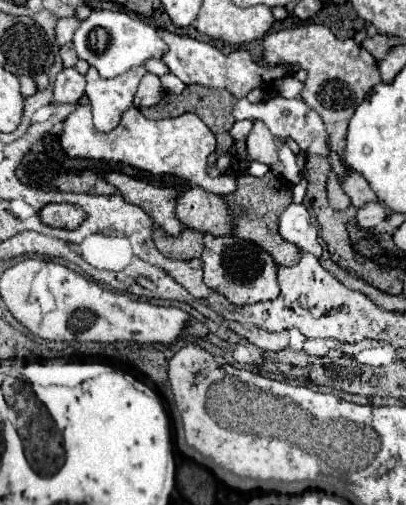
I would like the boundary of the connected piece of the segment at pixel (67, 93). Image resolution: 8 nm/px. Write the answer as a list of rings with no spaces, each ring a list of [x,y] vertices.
[[[64,68],[54,80],[54,102],[58,104],[78,104],[84,96],[86,80],[76,68]]]

